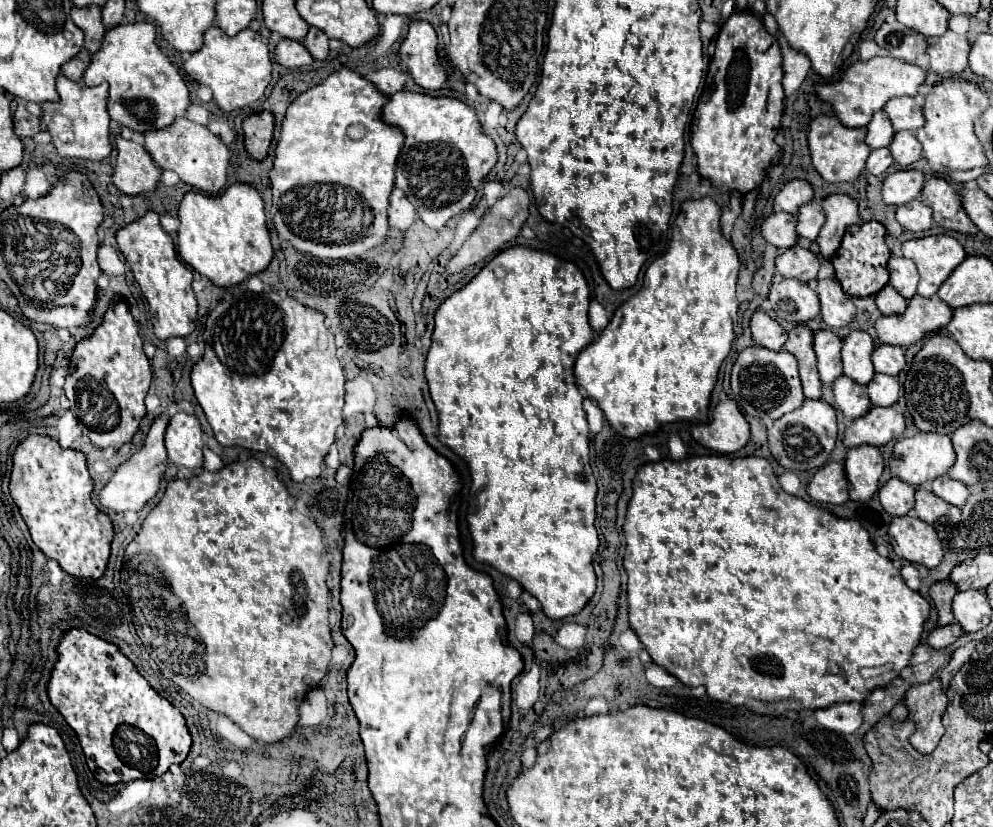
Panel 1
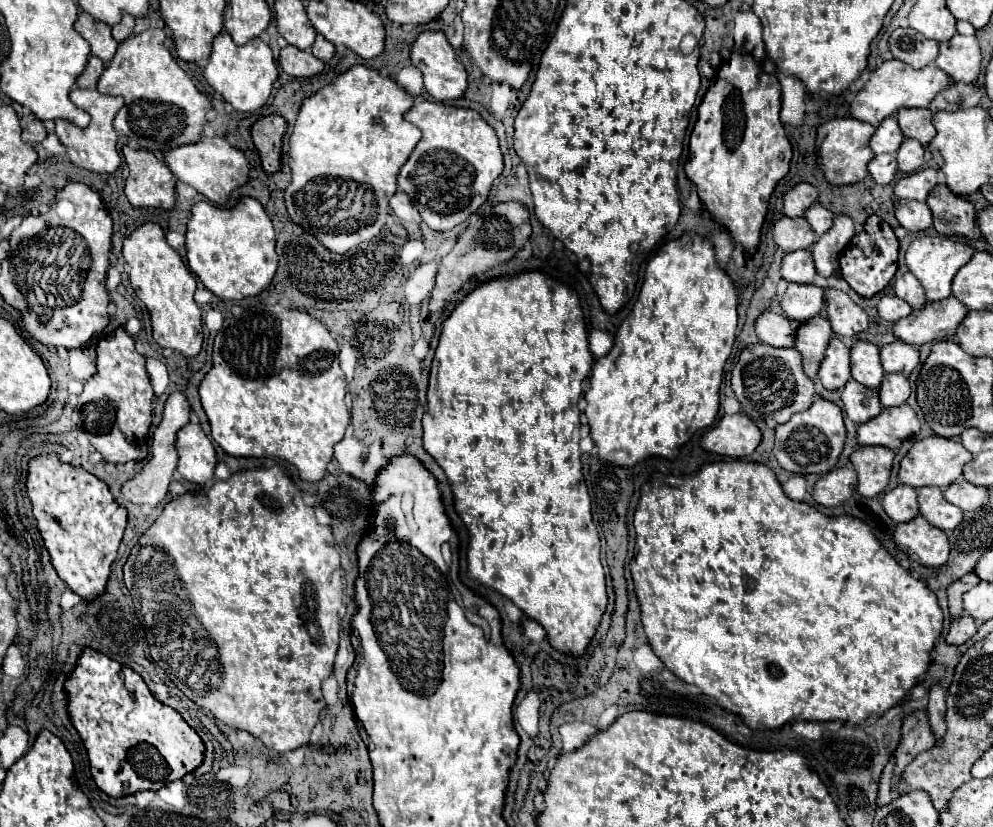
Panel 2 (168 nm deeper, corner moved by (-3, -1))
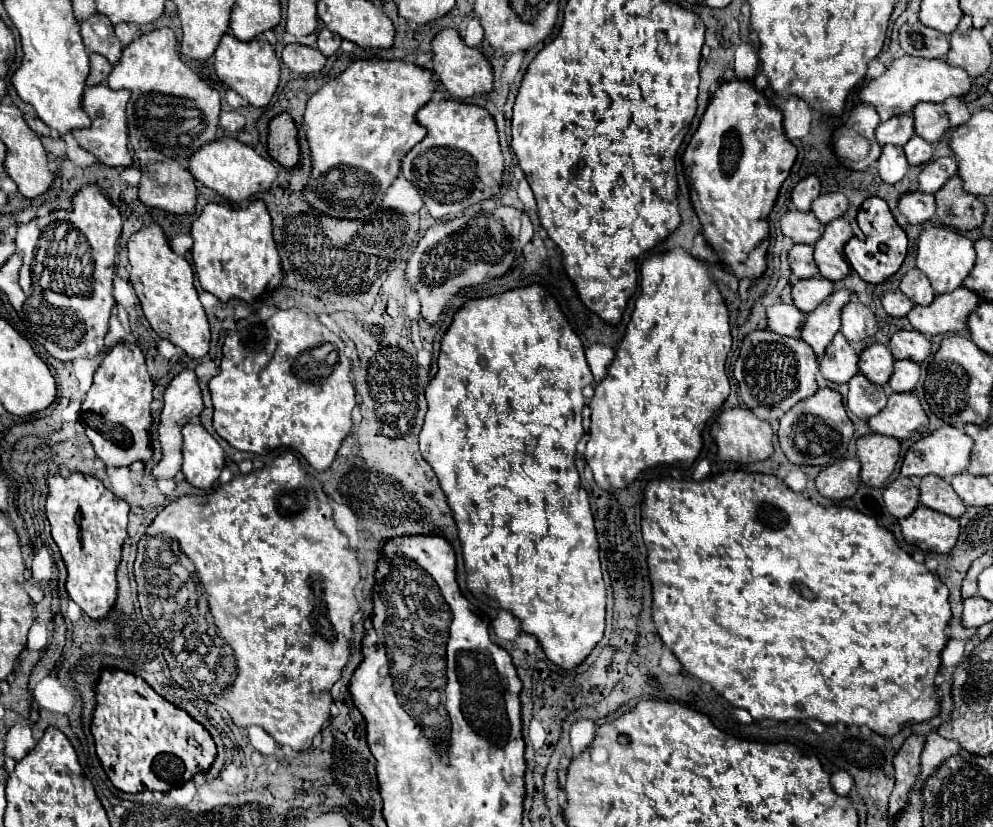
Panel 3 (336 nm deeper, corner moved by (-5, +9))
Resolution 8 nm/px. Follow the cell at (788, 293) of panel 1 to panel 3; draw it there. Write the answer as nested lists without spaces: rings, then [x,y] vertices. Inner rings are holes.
[[[824,277],[798,279],[792,285],[792,301],[802,313],[814,311],[830,293],[832,293],[832,283]]]

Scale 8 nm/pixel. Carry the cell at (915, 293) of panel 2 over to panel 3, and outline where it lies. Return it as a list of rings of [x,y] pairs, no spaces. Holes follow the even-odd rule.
[[[910,269],[902,281],[900,281],[900,291],[918,305],[930,305],[934,299],[934,289],[928,281],[928,277],[920,269]]]

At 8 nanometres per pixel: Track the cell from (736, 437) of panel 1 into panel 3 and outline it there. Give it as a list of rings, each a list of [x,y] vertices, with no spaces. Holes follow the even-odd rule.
[[[730,407],[724,409],[710,425],[710,435],[718,445],[718,455],[722,461],[740,461],[752,463],[762,461],[772,455],[772,427],[768,421],[758,419],[746,407]]]

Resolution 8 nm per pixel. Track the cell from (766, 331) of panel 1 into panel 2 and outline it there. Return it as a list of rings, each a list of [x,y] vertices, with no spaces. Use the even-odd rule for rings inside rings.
[[[766,311],[756,321],[756,333],[762,343],[768,343],[772,347],[794,347],[794,327],[790,319],[776,315],[772,311]]]

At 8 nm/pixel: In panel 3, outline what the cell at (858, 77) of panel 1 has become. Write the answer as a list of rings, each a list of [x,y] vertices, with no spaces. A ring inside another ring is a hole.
[[[902,55],[902,57],[896,57],[878,79],[862,87],[860,99],[872,105],[878,111],[882,121],[888,121],[894,115],[910,113],[918,101],[942,103],[946,97],[952,97],[952,95],[960,97],[968,91],[970,91],[970,77],[966,77],[964,69],[952,67],[944,59],[922,59],[922,57]]]

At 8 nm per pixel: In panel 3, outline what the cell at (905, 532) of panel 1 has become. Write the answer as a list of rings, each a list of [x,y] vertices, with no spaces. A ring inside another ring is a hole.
[[[918,505],[912,515],[898,521],[904,541],[926,553],[948,553],[958,539],[958,519]]]

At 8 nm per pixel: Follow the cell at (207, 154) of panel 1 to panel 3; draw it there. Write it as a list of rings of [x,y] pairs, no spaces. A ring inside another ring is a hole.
[[[234,137],[214,139],[214,143],[208,143],[206,147],[202,147],[202,151],[196,151],[188,159],[188,169],[196,181],[204,183],[206,187],[210,187],[212,191],[216,191],[232,203],[242,203],[250,199],[254,193],[266,191],[276,179],[274,163],[266,161],[250,145],[244,145]]]

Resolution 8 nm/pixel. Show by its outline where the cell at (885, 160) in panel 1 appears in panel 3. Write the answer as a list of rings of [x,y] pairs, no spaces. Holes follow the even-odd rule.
[[[884,145],[882,155],[878,159],[878,171],[880,171],[882,181],[898,183],[908,171],[908,161],[906,161],[906,155],[904,155],[902,147]]]

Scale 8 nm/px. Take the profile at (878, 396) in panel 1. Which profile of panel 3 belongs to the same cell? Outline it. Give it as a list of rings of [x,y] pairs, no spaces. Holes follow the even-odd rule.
[[[908,359],[906,361],[896,361],[894,363],[894,373],[888,381],[888,387],[894,393],[906,393],[906,391],[914,389],[914,385],[918,383],[918,377],[920,377],[918,363],[908,361]]]

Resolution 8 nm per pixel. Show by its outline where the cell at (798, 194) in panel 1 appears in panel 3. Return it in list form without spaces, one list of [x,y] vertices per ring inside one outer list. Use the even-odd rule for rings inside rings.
[[[808,175],[796,183],[792,189],[792,203],[798,211],[810,211],[812,199],[820,195],[820,179],[816,175]]]

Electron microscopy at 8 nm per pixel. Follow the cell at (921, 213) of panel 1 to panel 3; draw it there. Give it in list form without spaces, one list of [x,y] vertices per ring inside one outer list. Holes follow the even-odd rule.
[[[908,191],[908,193],[900,195],[898,209],[908,219],[908,223],[922,225],[934,217],[934,211],[936,211],[934,195],[920,193],[920,191]]]

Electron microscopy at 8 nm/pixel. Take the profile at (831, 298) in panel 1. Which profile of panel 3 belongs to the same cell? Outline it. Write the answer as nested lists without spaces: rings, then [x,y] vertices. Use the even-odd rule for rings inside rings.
[[[856,301],[846,303],[846,307],[842,309],[840,333],[848,341],[862,341],[862,339],[874,335],[876,331],[878,331],[878,323],[876,323],[876,317],[870,311],[870,307],[856,303]]]

